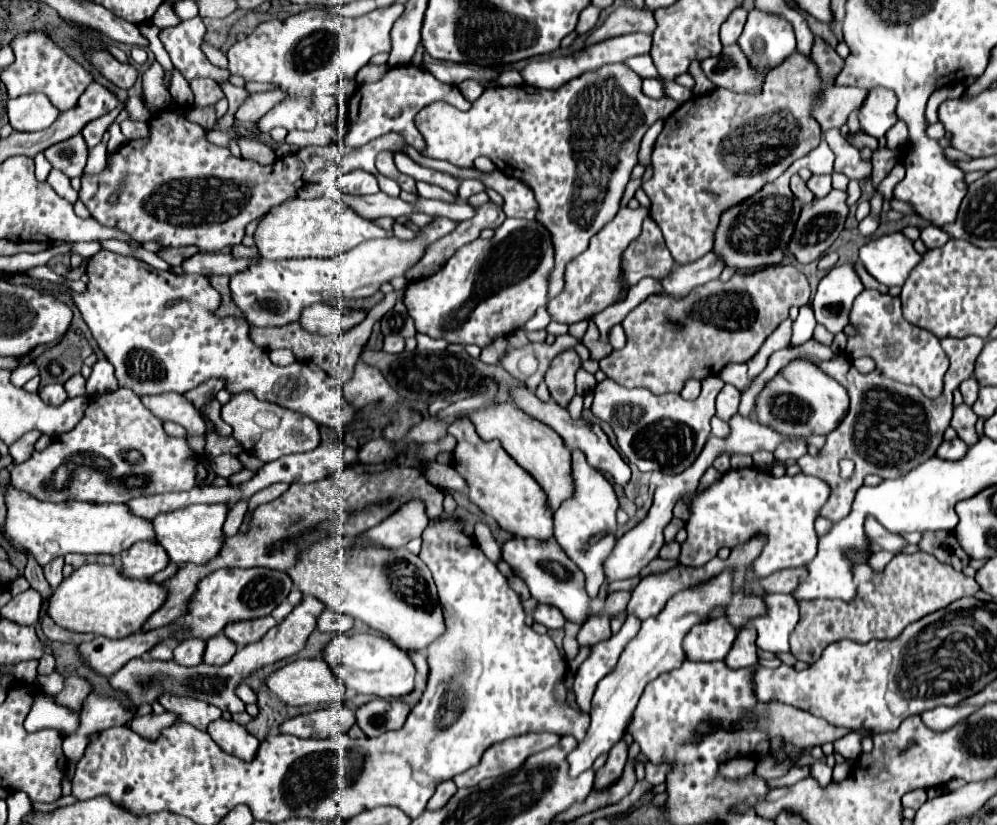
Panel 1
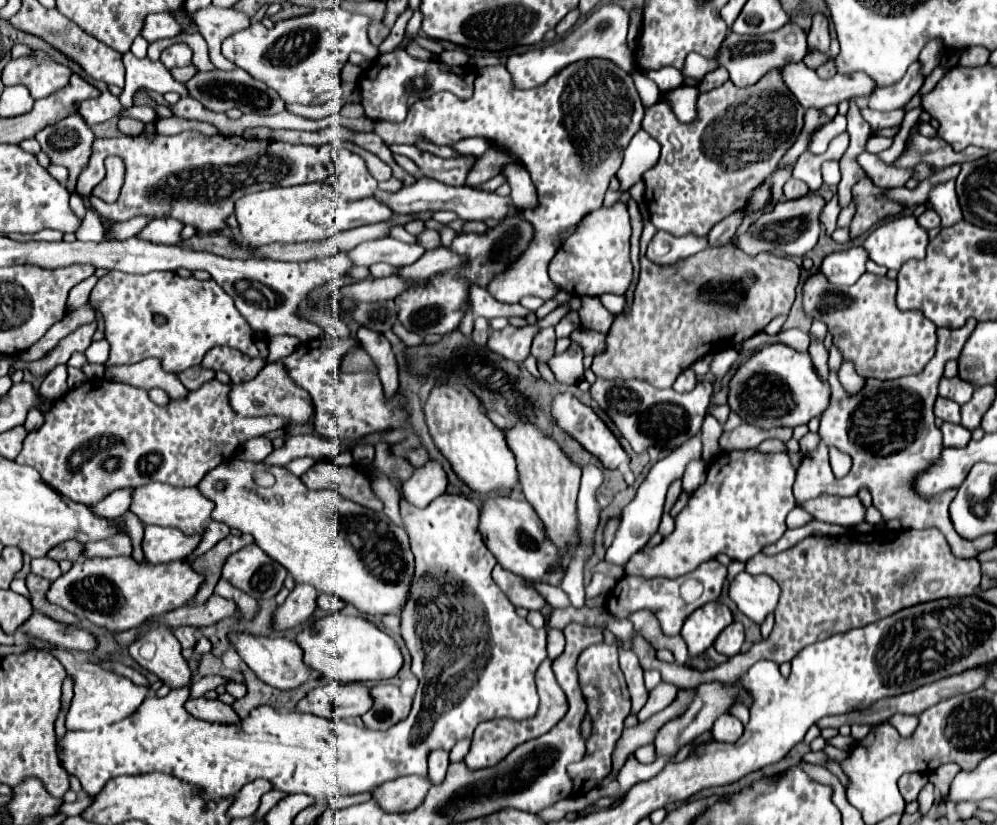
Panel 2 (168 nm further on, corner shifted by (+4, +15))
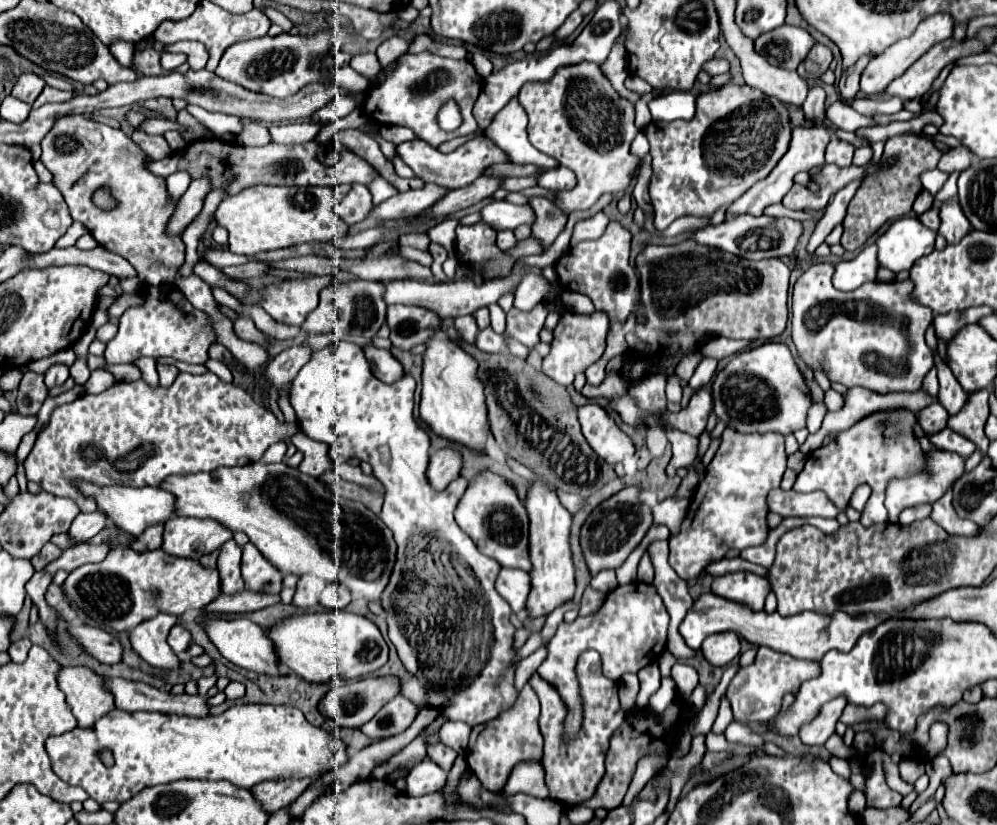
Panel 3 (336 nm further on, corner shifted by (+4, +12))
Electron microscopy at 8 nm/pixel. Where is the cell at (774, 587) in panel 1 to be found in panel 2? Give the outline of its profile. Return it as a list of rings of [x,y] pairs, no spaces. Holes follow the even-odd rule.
[[[927,528],[927,530],[875,530],[875,532],[849,532],[843,536],[809,536],[803,538],[799,544],[795,544],[793,548],[779,552],[775,556],[763,556],[757,554],[753,556],[747,564],[745,564],[745,572],[749,574],[769,574],[779,586],[781,586],[781,596],[779,596],[779,604],[777,604],[777,618],[775,618],[775,626],[773,632],[767,640],[753,644],[749,648],[749,652],[745,654],[737,654],[733,658],[729,658],[725,664],[719,664],[707,672],[699,672],[674,663],[667,663],[655,658],[655,648],[633,630],[633,624],[629,620],[613,620],[603,608],[587,608],[583,606],[581,610],[575,608],[557,608],[553,610],[549,622],[547,622],[547,630],[551,628],[565,628],[571,622],[579,622],[585,626],[603,626],[607,624],[607,628],[619,638],[619,640],[631,640],[631,650],[637,654],[641,668],[643,670],[659,670],[662,674],[663,681],[675,684],[678,688],[693,688],[699,682],[711,682],[711,680],[719,680],[719,682],[737,682],[737,678],[741,678],[757,660],[767,658],[773,660],[777,664],[789,662],[799,650],[803,650],[805,646],[819,642],[823,638],[829,638],[831,634],[845,634],[853,628],[863,628],[865,624],[877,622],[881,618],[887,618],[903,608],[915,606],[915,604],[923,604],[923,602],[931,602],[931,600],[941,600],[941,598],[959,598],[959,596],[971,596],[977,592],[979,582],[981,582],[981,562],[977,558],[955,558],[951,554],[951,548],[945,540],[945,536],[937,530],[937,528]]]

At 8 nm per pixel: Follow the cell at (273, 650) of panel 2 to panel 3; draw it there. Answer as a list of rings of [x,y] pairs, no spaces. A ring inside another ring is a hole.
[[[215,619],[215,621],[207,621],[205,623],[205,631],[209,635],[209,639],[215,643],[215,647],[219,649],[219,653],[229,659],[233,665],[247,669],[247,671],[255,671],[261,675],[281,675],[279,673],[279,655],[275,655],[275,643],[271,643],[269,635],[253,621],[249,619],[233,619],[233,621],[223,621],[223,619]]]

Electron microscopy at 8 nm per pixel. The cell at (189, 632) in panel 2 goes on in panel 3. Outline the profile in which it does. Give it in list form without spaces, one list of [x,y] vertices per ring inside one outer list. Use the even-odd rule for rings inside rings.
[[[175,625],[167,637],[167,643],[169,647],[179,655],[179,653],[185,653],[187,647],[191,645],[191,633],[183,627],[183,625]]]

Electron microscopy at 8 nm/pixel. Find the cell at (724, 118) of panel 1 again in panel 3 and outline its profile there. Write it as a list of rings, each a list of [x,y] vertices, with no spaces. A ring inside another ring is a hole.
[[[727,83],[717,91],[709,91],[697,97],[697,113],[689,123],[681,121],[651,121],[643,133],[651,145],[653,157],[653,175],[649,185],[651,205],[655,209],[653,225],[657,231],[665,231],[675,219],[685,215],[695,217],[713,217],[713,213],[723,207],[731,205],[739,195],[743,195],[749,187],[757,181],[765,179],[777,161],[787,153],[791,141],[791,113],[779,99],[771,99],[763,95],[759,89]]]

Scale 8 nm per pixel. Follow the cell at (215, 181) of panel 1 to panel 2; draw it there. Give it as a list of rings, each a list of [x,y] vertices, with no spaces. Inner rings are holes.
[[[181,132],[177,136],[155,134],[151,140],[141,134],[95,140],[91,160],[83,170],[83,176],[79,176],[77,180],[77,192],[89,196],[93,208],[105,216],[111,216],[111,220],[131,220],[139,214],[153,218],[177,218],[183,224],[193,224],[199,232],[209,234],[227,228],[225,218],[233,214],[235,200],[245,194],[273,186],[323,182],[323,178],[335,174],[333,152],[339,146],[359,154],[365,160],[369,174],[377,182],[391,178],[391,168],[383,160],[371,156],[371,152],[363,148],[355,148],[355,144],[351,142],[323,146],[271,142],[267,148],[267,140],[245,140],[241,136],[235,136],[235,140],[231,140],[231,136],[221,134],[219,138],[207,138],[199,132]],[[107,156],[119,156],[125,160],[125,184],[113,204],[107,204],[101,198],[93,196],[93,188],[107,174],[103,164]]]

